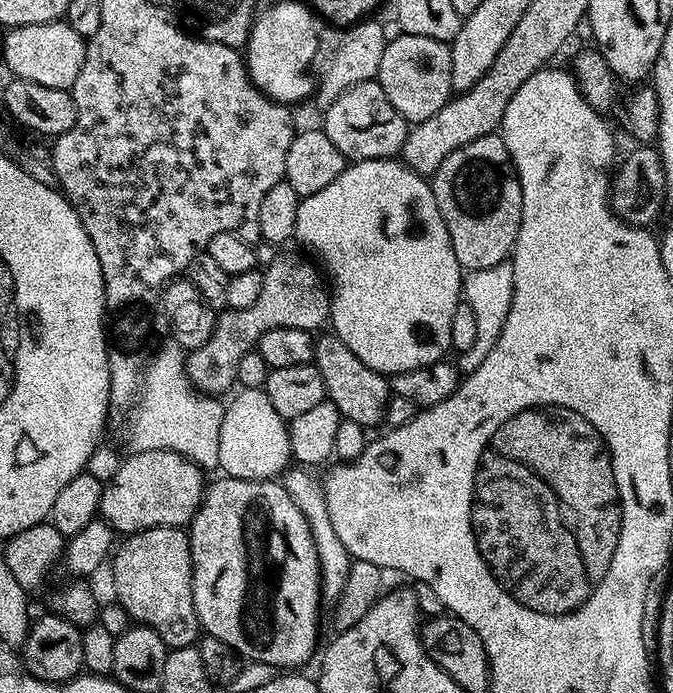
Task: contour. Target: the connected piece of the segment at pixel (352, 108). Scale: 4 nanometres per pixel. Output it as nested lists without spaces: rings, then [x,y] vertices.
[[[376,80],[358,82],[358,86],[350,86],[332,104],[323,109],[324,124],[322,130],[334,146],[349,161],[387,160],[395,157],[404,140],[408,137],[409,123],[394,106],[390,106],[390,98],[386,98],[386,90]]]

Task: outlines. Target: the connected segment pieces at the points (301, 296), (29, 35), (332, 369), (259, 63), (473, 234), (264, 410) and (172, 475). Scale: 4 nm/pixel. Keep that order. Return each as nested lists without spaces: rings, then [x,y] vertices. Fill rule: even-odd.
[[[288,250],[277,251],[280,253],[269,262],[268,268],[263,269],[262,294],[254,302],[254,306],[221,311],[216,317],[211,338],[187,353],[185,370],[198,393],[221,394],[228,387],[233,387],[242,354],[253,351],[266,330],[278,330],[278,326],[294,326],[294,330],[315,333],[320,330],[316,328],[323,324],[325,327],[329,323],[332,301],[321,269],[296,252],[284,251]]]
[[[59,19],[9,28],[3,34],[4,64],[15,79],[71,89],[74,78],[78,78],[78,70],[82,70],[88,49],[85,36],[78,34],[78,30],[70,30],[67,22]]]
[[[327,334],[328,336],[317,335],[316,341],[316,369],[322,374],[322,382],[326,386],[326,398],[334,406],[338,406],[341,417],[345,421],[348,420],[352,424],[357,424],[360,428],[372,428],[378,425],[384,419],[384,411],[388,405],[390,395],[390,380],[380,372],[370,370],[370,366],[366,366],[366,362],[362,362],[362,358],[358,358],[358,354],[354,354],[350,350],[350,346],[346,346],[346,342],[342,342],[342,338],[338,338],[335,334]]]
[[[280,2],[268,10],[264,9],[253,21],[252,29],[248,35],[248,43],[244,54],[245,65],[252,83],[264,95],[277,100],[280,103],[295,104],[294,102],[313,93],[316,86],[315,77],[308,72],[310,64],[316,56],[318,48],[318,25],[317,17],[305,3]]]
[[[503,135],[483,136],[454,150],[454,154],[450,154],[450,158],[446,158],[442,166],[438,166],[430,183],[434,198],[438,202],[438,210],[442,210],[442,218],[450,234],[450,246],[454,246],[454,258],[458,258],[465,273],[498,266],[511,257],[512,247],[518,238],[518,226],[522,222],[522,190],[520,177],[512,166]]]
[[[240,388],[232,401],[227,401],[222,418],[221,438],[218,443],[219,471],[226,476],[243,480],[271,480],[279,477],[293,463],[288,424],[270,406],[270,398],[258,388]]]
[[[170,449],[146,450],[134,453],[120,464],[120,469],[112,476],[112,481],[103,485],[100,496],[99,515],[117,534],[145,532],[151,528],[184,528],[191,525],[200,503],[204,500],[206,487],[205,473],[190,458]]]

